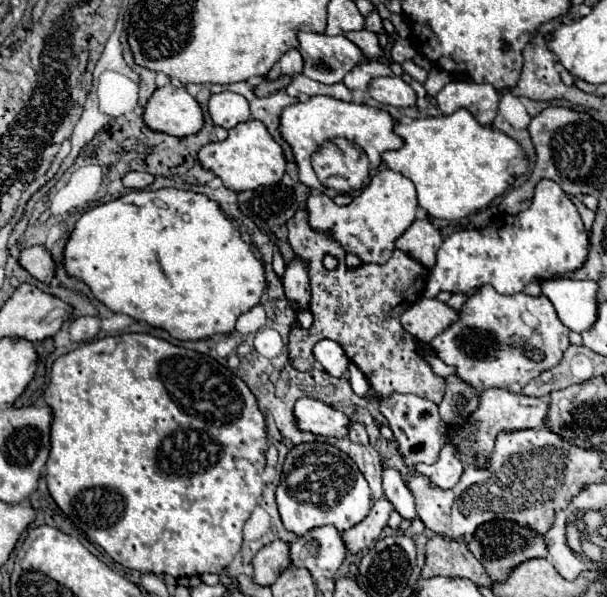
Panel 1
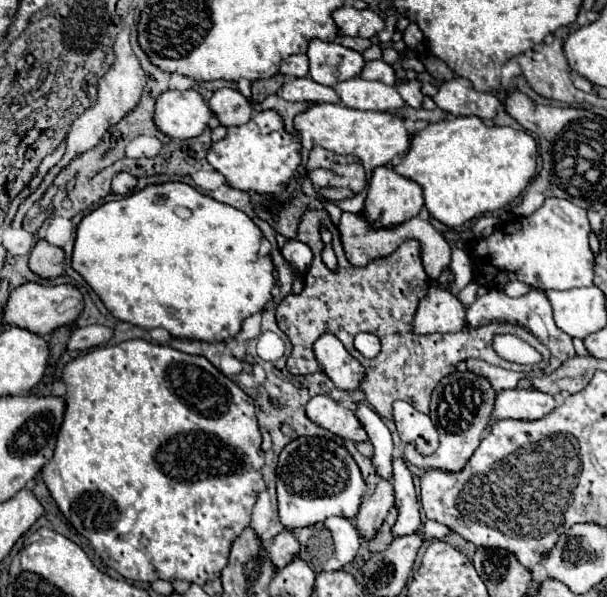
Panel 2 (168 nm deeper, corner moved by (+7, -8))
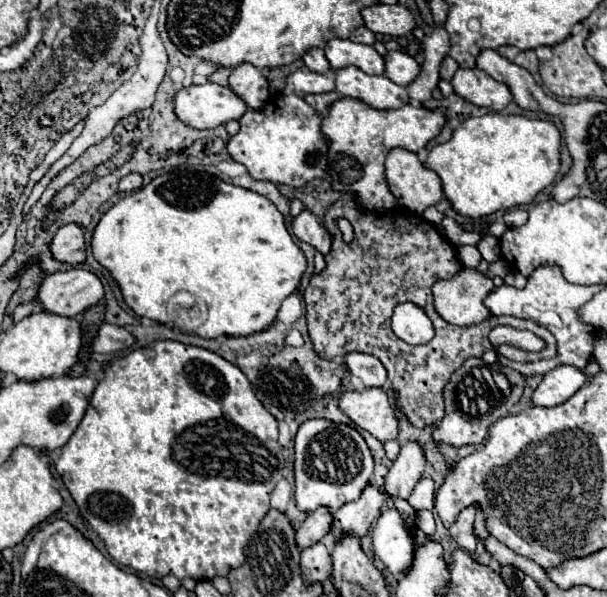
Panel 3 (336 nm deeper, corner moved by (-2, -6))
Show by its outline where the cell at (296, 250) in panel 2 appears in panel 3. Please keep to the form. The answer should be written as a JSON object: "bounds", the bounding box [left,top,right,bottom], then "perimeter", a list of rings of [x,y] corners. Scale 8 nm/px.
{"bounds":[293,210,331,256],"perimeter":[[[303,210],[295,218],[295,222],[293,222],[293,234],[297,236],[297,240],[311,244],[323,256],[331,250],[331,236],[327,234],[327,230],[323,230],[321,220],[317,216],[313,216],[311,212],[307,212],[307,210]]]}

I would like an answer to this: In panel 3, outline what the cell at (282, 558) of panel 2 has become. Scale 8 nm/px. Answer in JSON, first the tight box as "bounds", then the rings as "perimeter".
{"bounds":[295,510,331,550],"perimeter":[[[315,510],[311,514],[307,514],[305,522],[297,528],[295,532],[295,542],[299,550],[305,550],[313,544],[317,544],[329,530],[331,526],[331,512],[329,510]]]}

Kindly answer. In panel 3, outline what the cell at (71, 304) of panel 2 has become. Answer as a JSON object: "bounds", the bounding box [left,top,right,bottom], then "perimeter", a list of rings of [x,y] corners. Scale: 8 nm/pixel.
{"bounds":[37,270,103,318],"perimeter":[[[65,270],[47,274],[39,286],[37,300],[49,314],[75,318],[103,298],[101,280],[87,270]]]}

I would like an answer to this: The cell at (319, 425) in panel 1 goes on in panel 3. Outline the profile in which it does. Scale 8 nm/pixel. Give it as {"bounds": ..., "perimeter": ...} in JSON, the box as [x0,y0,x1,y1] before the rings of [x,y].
{"bounds":[339,388,397,442],"perimeter":[[[381,388],[345,392],[339,400],[339,408],[355,422],[355,426],[367,430],[377,440],[385,442],[397,438],[395,408]]]}

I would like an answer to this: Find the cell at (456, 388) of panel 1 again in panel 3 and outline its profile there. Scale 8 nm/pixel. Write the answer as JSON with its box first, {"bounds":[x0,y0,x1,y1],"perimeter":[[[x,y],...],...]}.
{"bounds":[433,358,525,448],"perimeter":[[[469,358],[459,370],[453,372],[443,388],[445,398],[445,418],[433,430],[433,440],[439,444],[449,444],[461,448],[467,444],[481,444],[487,436],[487,428],[507,416],[511,408],[519,402],[523,394],[525,378],[515,374],[515,370],[501,364],[485,364],[481,358]]]}

